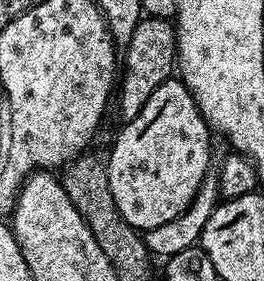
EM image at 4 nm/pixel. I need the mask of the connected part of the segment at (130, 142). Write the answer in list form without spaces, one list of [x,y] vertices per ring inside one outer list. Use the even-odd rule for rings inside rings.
[[[176,77],[158,85],[158,89],[150,93],[150,101],[142,105],[138,117],[127,120],[123,126],[112,152],[106,156],[109,189],[118,213],[130,226],[145,232],[158,225],[166,225],[166,221],[174,221],[174,217],[182,214],[190,205],[190,201],[194,201],[205,175],[210,171],[208,162],[212,159],[213,136],[207,121],[200,116],[186,85]]]

